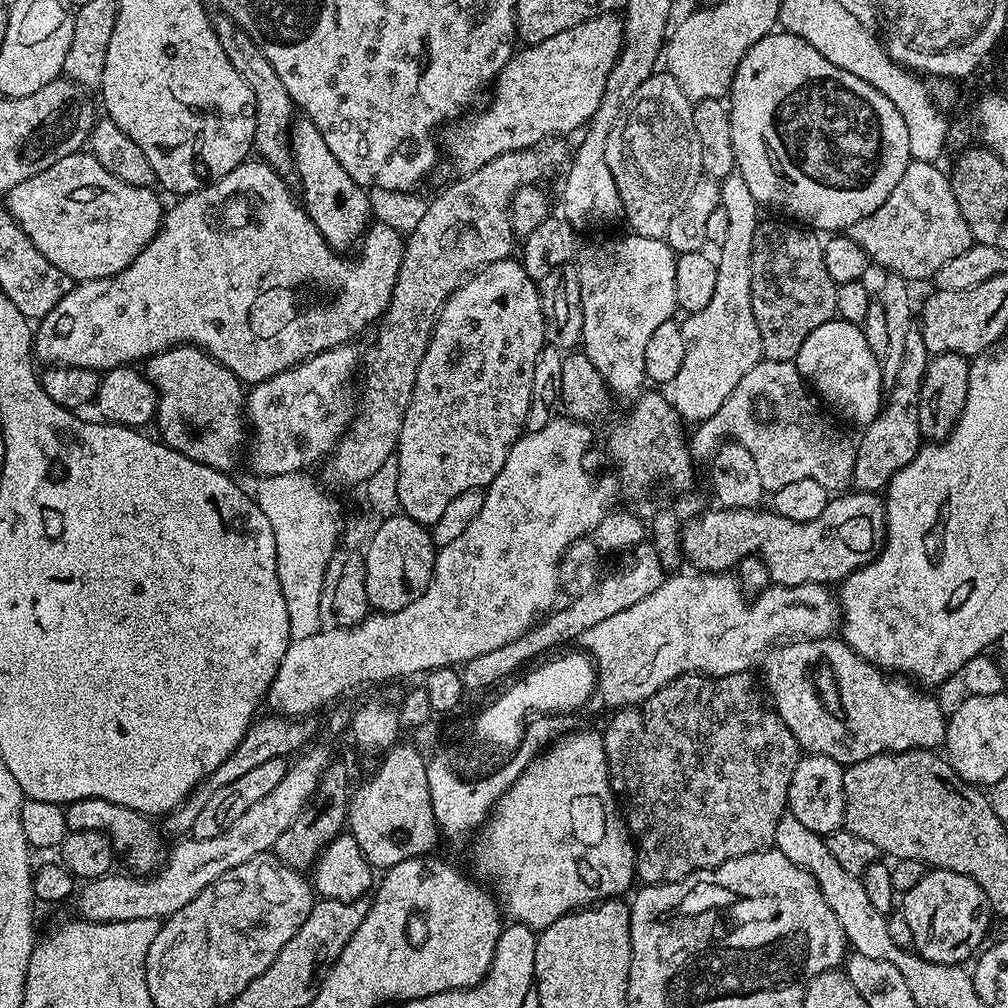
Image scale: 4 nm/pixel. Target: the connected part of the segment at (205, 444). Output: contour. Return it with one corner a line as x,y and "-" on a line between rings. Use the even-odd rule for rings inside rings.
190,344
149,356
142,371
156,390
154,424
160,427
159,439
202,466
231,473
246,444
246,388
241,380

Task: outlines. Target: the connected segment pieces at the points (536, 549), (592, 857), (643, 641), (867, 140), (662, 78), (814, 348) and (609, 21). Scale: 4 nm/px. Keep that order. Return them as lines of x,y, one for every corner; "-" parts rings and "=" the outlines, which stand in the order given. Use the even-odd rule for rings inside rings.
557,418
550,421
546,426
542,426
542,430
521,435
510,450
510,454
506,454
506,466
502,466
502,470
498,470
498,478
494,478
494,482
489,484
484,492
482,510
478,510
478,518
474,518
474,522
470,522
470,526
466,526
466,530
462,530
462,535
454,538
454,542
443,545
437,551
432,580
426,586
423,594
414,598
414,602
410,602
410,606
406,606
397,612
376,612
369,614
360,624
355,624
349,628
325,627
318,634
310,634
310,638
292,640
282,658
282,666
278,666
278,674
274,674
274,682
268,688
267,707
272,707
269,709
281,716
308,718
316,714
312,712
318,711
323,704
329,703
328,705
331,705
336,702
331,702
331,700
338,699
343,692
348,692
351,688
358,687
359,684
380,684
383,680
394,679
395,676
412,676
415,672
417,674
429,672
432,668
451,668
463,665
467,660
474,659
480,654
487,654
490,650
496,650
498,647
512,642
536,624
556,604
554,603
556,592
561,591
560,559
564,557
564,551
576,540
585,539
615,505
612,503
616,500
616,488
612,485
611,478
604,476
601,480
595,480
588,473
587,466
584,465
584,459
588,456
588,447
592,444
592,432
588,428
591,427
584,422
577,422
571,418
=
580,728
565,736
557,735
504,791
504,799
496,801
482,835
484,848
476,856
479,875
496,884
494,892
502,905
503,915
509,921
525,924
533,930
542,930
569,912
602,900
623,897
623,892
633,887
632,880
637,879
634,841
608,781
604,737
599,731
=
697,571
696,576
684,576
685,574
669,575
662,581
652,594
647,594
640,602
636,602
634,606
629,606
626,610
621,610
618,614
613,614
610,618
603,619
602,622
595,623
590,629
586,629
578,639
578,644
584,652
591,657
592,663
596,667
596,683
598,685
598,696
609,704
609,709
619,710
627,708
630,704
641,704
646,698
650,698
650,694
654,694
658,690
662,690
662,686
666,686
674,678
686,676
690,672
698,672
701,676
725,676
726,674
738,674
739,672
748,672
751,664
761,659
777,643
784,642
789,638
799,638
802,640
823,640
831,637
832,632
837,631
838,625
841,623
840,605
837,597
832,596
827,587
823,584
803,584
802,586
781,586
781,584
772,584
762,592
755,593
751,597
746,595
745,589
739,580
732,574
717,574
714,572
=
783,30
754,42
740,59
730,89
730,111
736,168
746,178
757,205
777,208
820,234
843,233
854,222
874,214
890,198
912,159
906,122
894,102
878,94
870,82
826,62
800,36
=
667,70
657,71
639,88
636,100
607,139
606,166
610,166
610,174
614,174
614,186
618,186
623,219
628,219
632,227
629,229
637,236
665,239
674,214
686,206
690,190
694,190
701,176
705,175
701,159
702,144
694,127
692,105
673,75
=
833,318
822,322
818,330
806,337
794,363
805,381
820,391
821,401
824,399
842,419
866,426
878,418
882,407
880,388
883,389
885,383
880,377
880,361
881,357
870,350
861,325
=
609,14
590,18
570,30
562,30
562,34
554,34
554,38
546,38
546,42
513,52
495,78
496,97
489,102
488,108
482,109
477,116
457,119
443,129
442,148
448,151
453,166
457,168
455,171
460,174
473,172
502,154
543,145
547,136
564,136
575,128
583,129
592,119
594,110
598,110
598,102
602,102
606,78
616,65
623,43
623,21
617,15

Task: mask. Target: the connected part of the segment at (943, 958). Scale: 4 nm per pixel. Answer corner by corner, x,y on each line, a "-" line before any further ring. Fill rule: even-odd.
945,868
928,870
913,889
903,893
902,900
902,914
910,926
912,948
924,960
963,965
971,961
989,939
988,927
994,921
994,913
982,886
968,876

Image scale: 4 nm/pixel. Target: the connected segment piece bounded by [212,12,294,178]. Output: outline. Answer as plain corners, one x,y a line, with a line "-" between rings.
217,13
212,19
212,28
218,34
218,40
226,52
230,64
238,74
242,74
246,84
255,96
255,128
253,149
259,159
269,164
279,176
285,178
293,175
292,148
289,146
288,134
294,119
294,105
289,91
282,83
282,78
275,73
274,66
267,62
265,55
258,50
256,43
240,26
224,13

